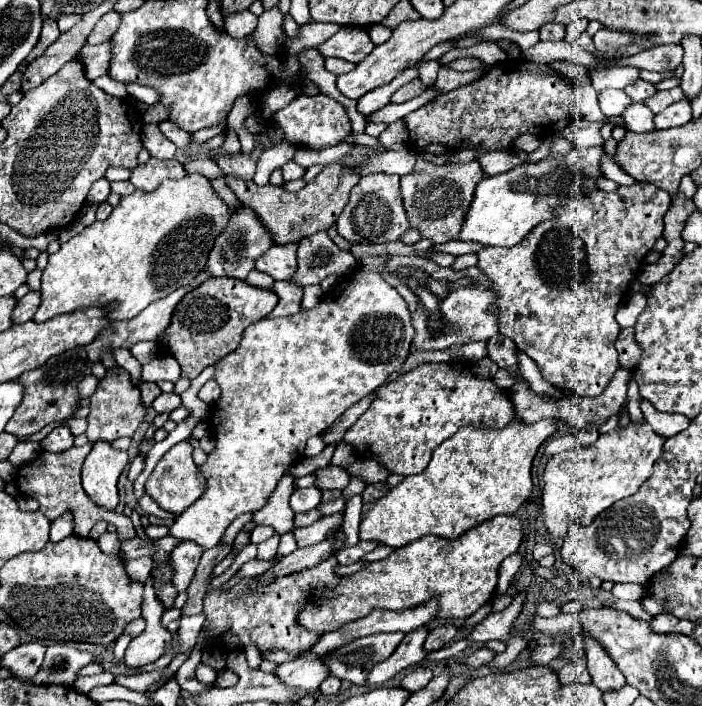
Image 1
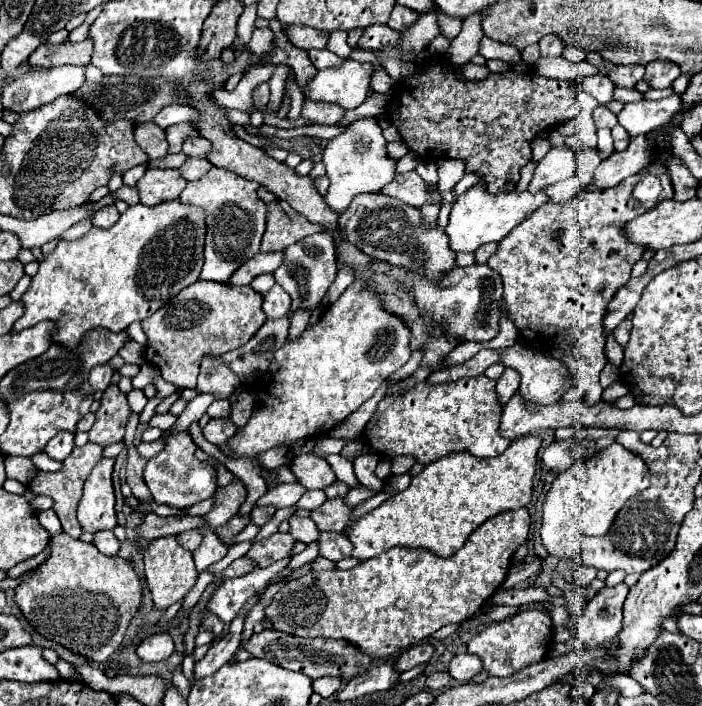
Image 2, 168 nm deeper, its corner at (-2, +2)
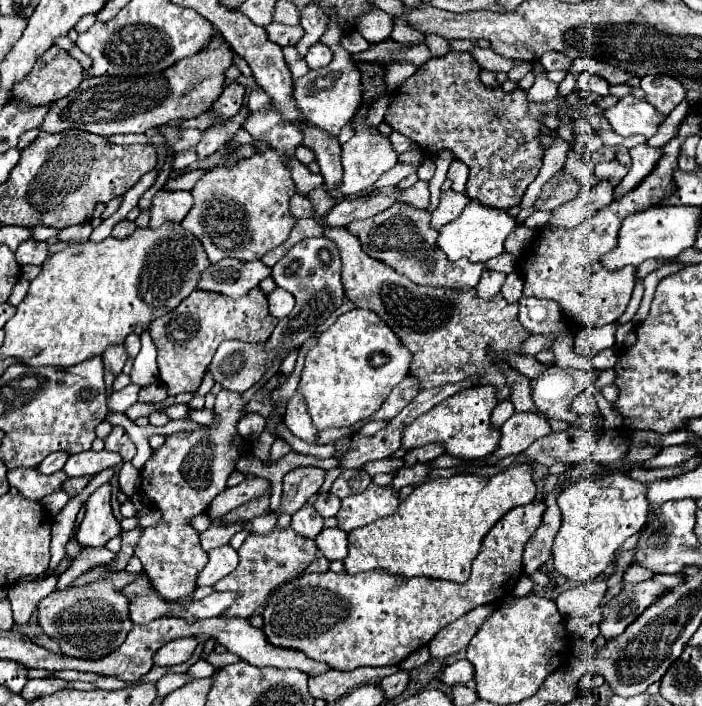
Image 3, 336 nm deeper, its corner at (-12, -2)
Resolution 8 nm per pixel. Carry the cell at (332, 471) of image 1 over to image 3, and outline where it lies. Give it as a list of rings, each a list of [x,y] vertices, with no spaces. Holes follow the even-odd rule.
[[[300,466],[290,470],[284,476],[284,494],[282,494],[282,504],[273,513],[279,516],[282,512],[294,514],[300,510],[310,496],[316,494],[316,490],[322,486],[326,476],[326,470],[318,466]]]

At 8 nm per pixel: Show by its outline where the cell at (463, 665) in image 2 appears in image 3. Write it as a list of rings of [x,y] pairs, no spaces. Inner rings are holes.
[[[458,660],[454,664],[450,664],[446,670],[444,670],[444,676],[442,676],[442,682],[444,684],[456,684],[456,682],[470,682],[474,678],[474,668],[468,660]]]

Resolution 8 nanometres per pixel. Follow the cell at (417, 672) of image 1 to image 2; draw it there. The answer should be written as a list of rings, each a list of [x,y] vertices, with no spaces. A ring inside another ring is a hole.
[[[436,672],[436,674],[432,674],[432,676],[426,678],[426,686],[430,690],[444,690],[450,684],[452,684],[452,678],[448,676],[448,672]]]

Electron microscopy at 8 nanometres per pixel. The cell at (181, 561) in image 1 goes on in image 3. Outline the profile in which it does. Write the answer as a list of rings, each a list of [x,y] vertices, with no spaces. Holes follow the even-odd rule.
[[[234,524],[234,526],[210,526],[206,532],[200,534],[200,546],[204,548],[204,552],[210,552],[218,546],[224,546],[230,542],[230,538],[234,536],[234,532],[242,530],[242,524]]]

